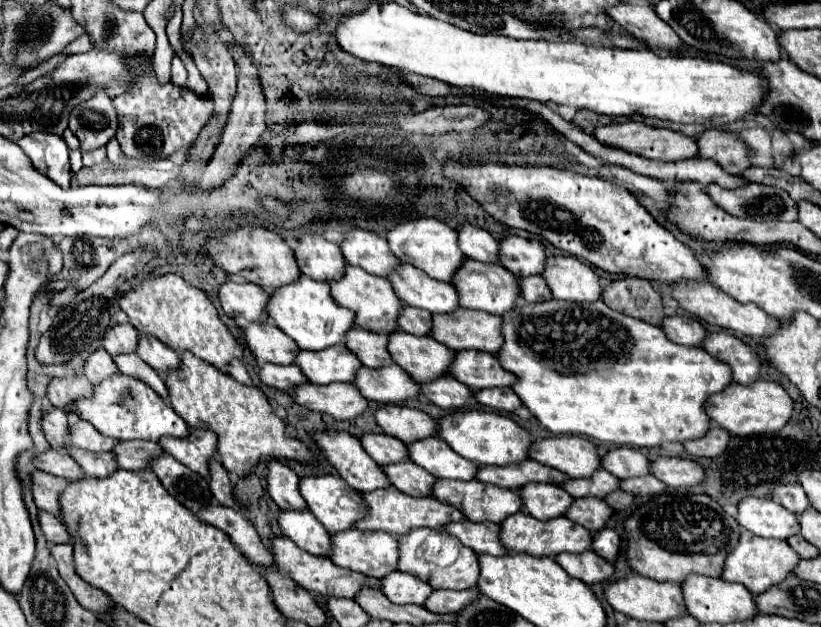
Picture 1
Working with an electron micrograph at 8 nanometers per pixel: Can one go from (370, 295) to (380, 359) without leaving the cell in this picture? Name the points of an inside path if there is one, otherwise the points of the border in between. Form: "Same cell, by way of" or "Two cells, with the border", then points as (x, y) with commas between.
Two cells, with the border (355, 326), (359, 327), (360, 329), (365, 329), (366, 331), (372, 331), (372, 333), (379, 333), (388, 336)

